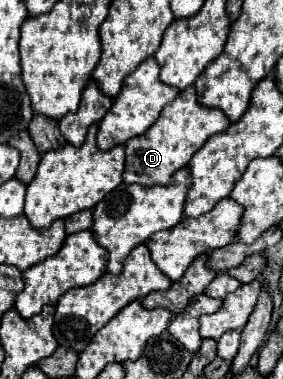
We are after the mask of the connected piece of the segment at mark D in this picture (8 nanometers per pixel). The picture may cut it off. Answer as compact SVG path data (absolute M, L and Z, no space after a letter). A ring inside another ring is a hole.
M190 86L188 90L182 90L172 104L164 106L160 118L154 122L152 128L148 128L142 136L136 136L126 142L126 170L124 170L124 184L140 184L140 186L164 186L170 182L172 174L186 166L186 162L192 158L204 142L224 132L230 126L228 118L222 110L200 106L196 100L196 90Z

